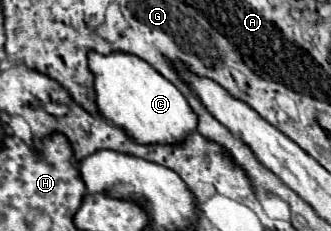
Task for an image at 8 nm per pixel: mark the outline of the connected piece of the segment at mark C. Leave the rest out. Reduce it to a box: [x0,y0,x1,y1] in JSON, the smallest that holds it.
[89,51,199,145]

